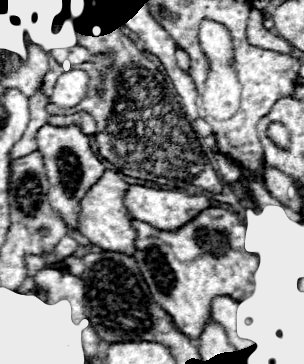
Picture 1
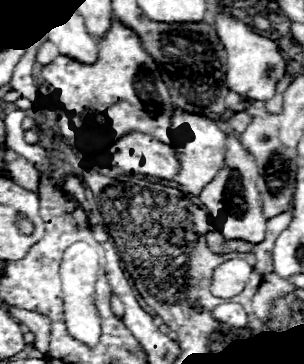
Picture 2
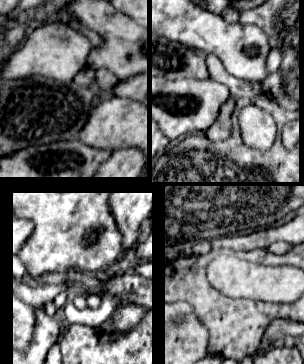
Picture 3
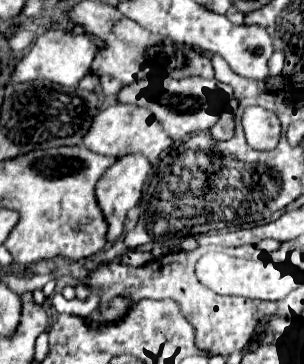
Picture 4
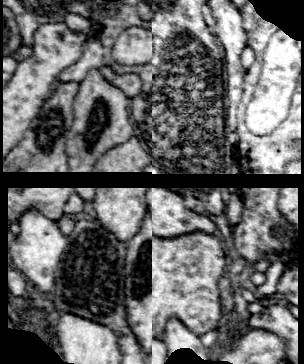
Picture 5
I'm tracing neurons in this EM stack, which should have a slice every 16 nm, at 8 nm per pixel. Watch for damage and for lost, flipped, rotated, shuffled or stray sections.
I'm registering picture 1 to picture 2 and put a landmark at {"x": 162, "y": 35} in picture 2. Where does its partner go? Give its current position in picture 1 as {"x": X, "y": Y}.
{"x": 149, "y": 329}

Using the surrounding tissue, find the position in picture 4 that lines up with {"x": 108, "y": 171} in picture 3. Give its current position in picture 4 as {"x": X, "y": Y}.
{"x": 114, "y": 176}

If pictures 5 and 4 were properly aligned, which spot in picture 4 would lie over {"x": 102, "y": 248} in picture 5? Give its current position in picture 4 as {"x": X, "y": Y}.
{"x": 70, "y": 121}

